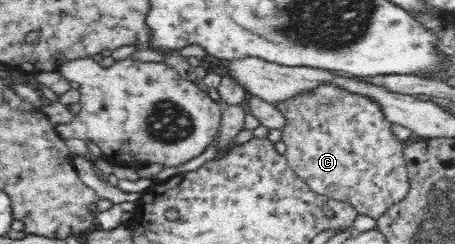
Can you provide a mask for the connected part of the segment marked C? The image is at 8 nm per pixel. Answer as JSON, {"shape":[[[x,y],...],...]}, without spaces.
{"shape":[[[322,85],[309,93],[278,103],[277,107],[287,120],[282,129],[282,140],[286,144],[284,155],[291,169],[308,184],[310,190],[350,204],[358,215],[376,220],[387,214],[392,205],[406,198],[409,192],[409,176],[403,157],[406,143],[392,134],[391,124],[382,115],[378,103],[334,85]]]}

